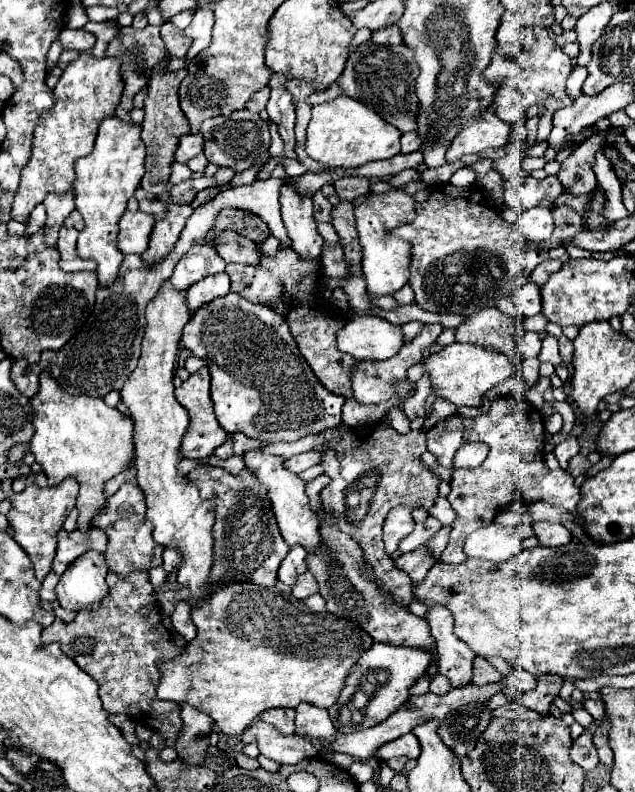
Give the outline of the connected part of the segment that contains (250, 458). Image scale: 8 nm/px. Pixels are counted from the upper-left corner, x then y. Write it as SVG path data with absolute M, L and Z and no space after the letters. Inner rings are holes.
M254 449L254 451L248 451L244 455L244 463L256 471L256 477L268 487L268 495L270 495L270 501L272 501L272 507L274 507L274 513L276 513L276 521L278 521L278 527L280 527L280 533L284 537L284 541L288 543L288 547L294 547L294 545L302 545L308 553L314 553L316 549L320 549L322 545L322 535L320 535L320 519L318 515L310 509L310 501L308 501L308 495L304 493L304 481L292 473L292 471L286 471L282 467L282 461L280 457L274 457L274 455L266 455L262 449Z

